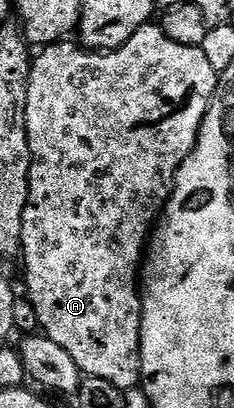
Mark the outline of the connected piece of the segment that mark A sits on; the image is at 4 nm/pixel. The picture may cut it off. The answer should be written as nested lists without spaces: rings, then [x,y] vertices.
[[[149,22],[142,25],[120,48],[110,52],[85,50],[72,42],[57,42],[47,45],[40,57],[31,61],[28,70],[28,97],[26,98],[26,130],[30,146],[30,178],[28,179],[28,201],[22,214],[22,261],[24,260],[24,284],[28,287],[26,299],[38,314],[40,332],[49,340],[58,342],[74,362],[78,362],[84,376],[102,378],[122,390],[141,387],[140,379],[140,297],[138,277],[142,272],[142,261],[146,241],[168,203],[172,184],[176,180],[182,162],[192,153],[200,127],[208,113],[212,96],[216,93],[218,74],[206,59],[203,47],[182,46],[166,38],[159,26]]]

